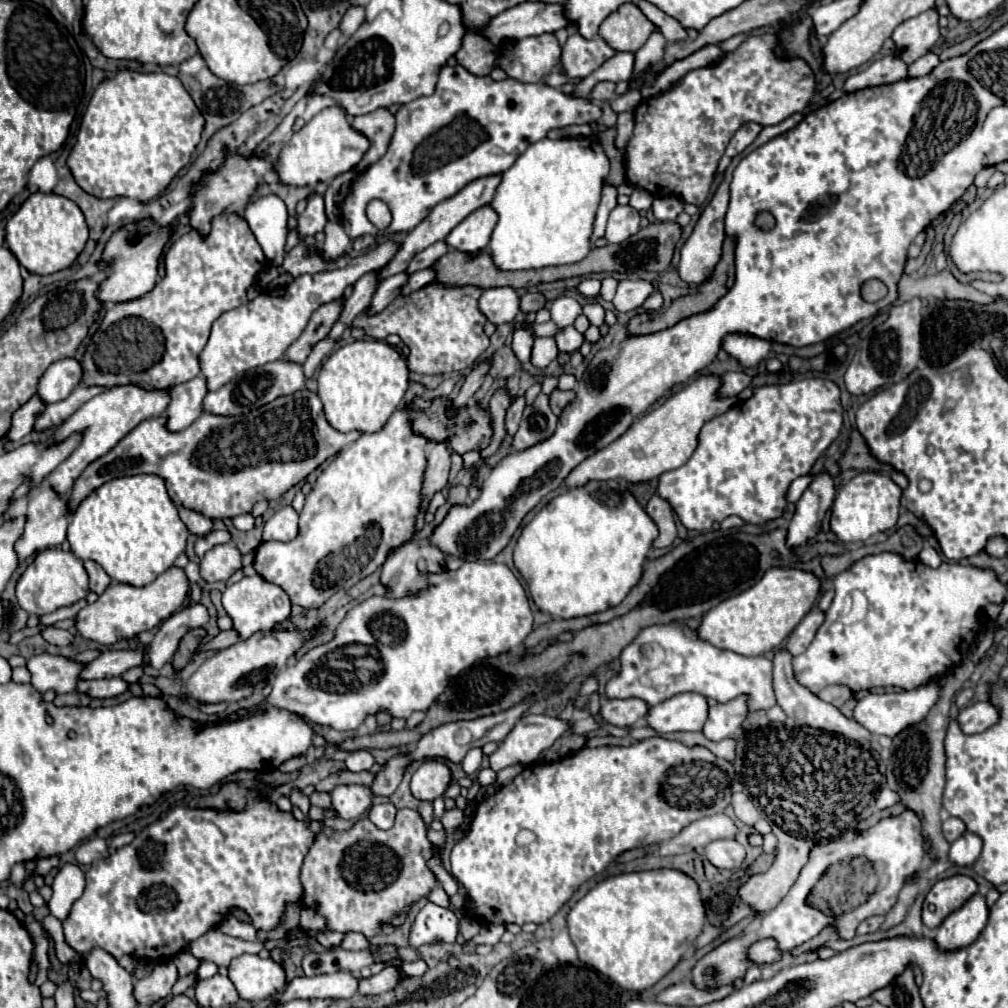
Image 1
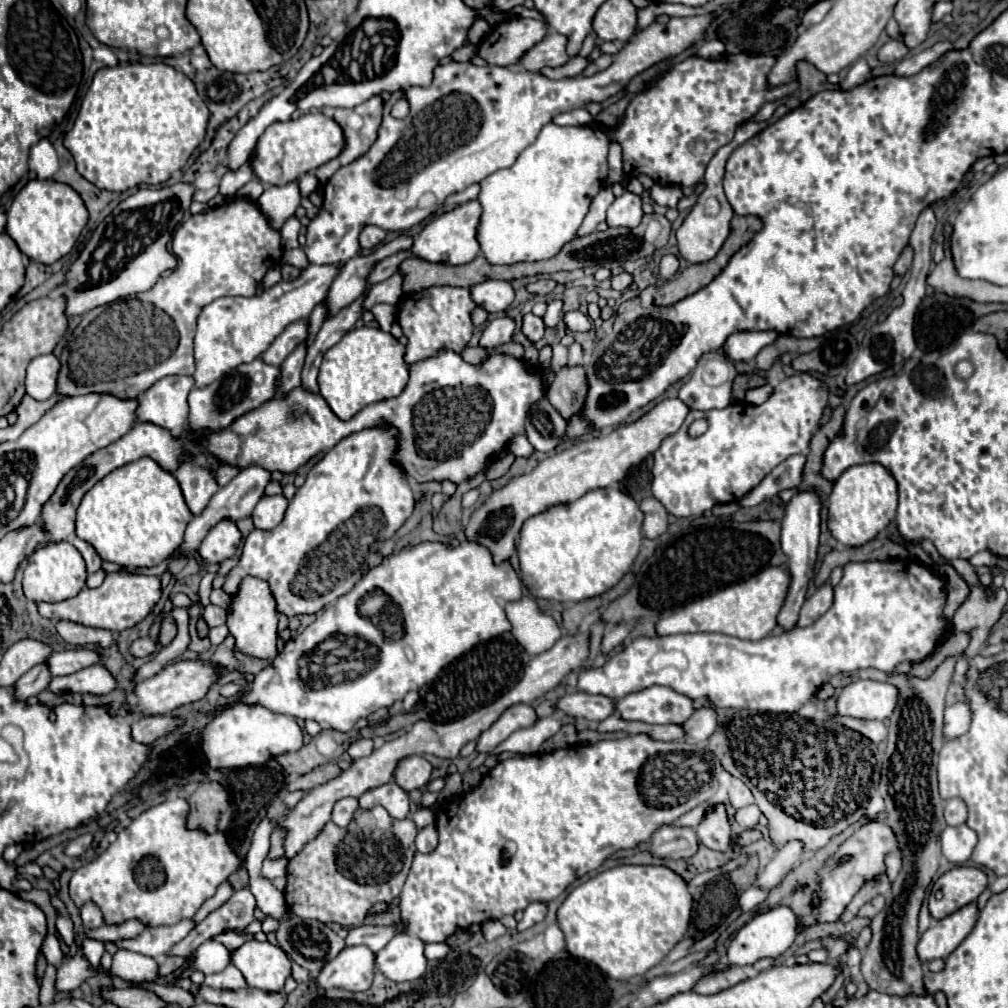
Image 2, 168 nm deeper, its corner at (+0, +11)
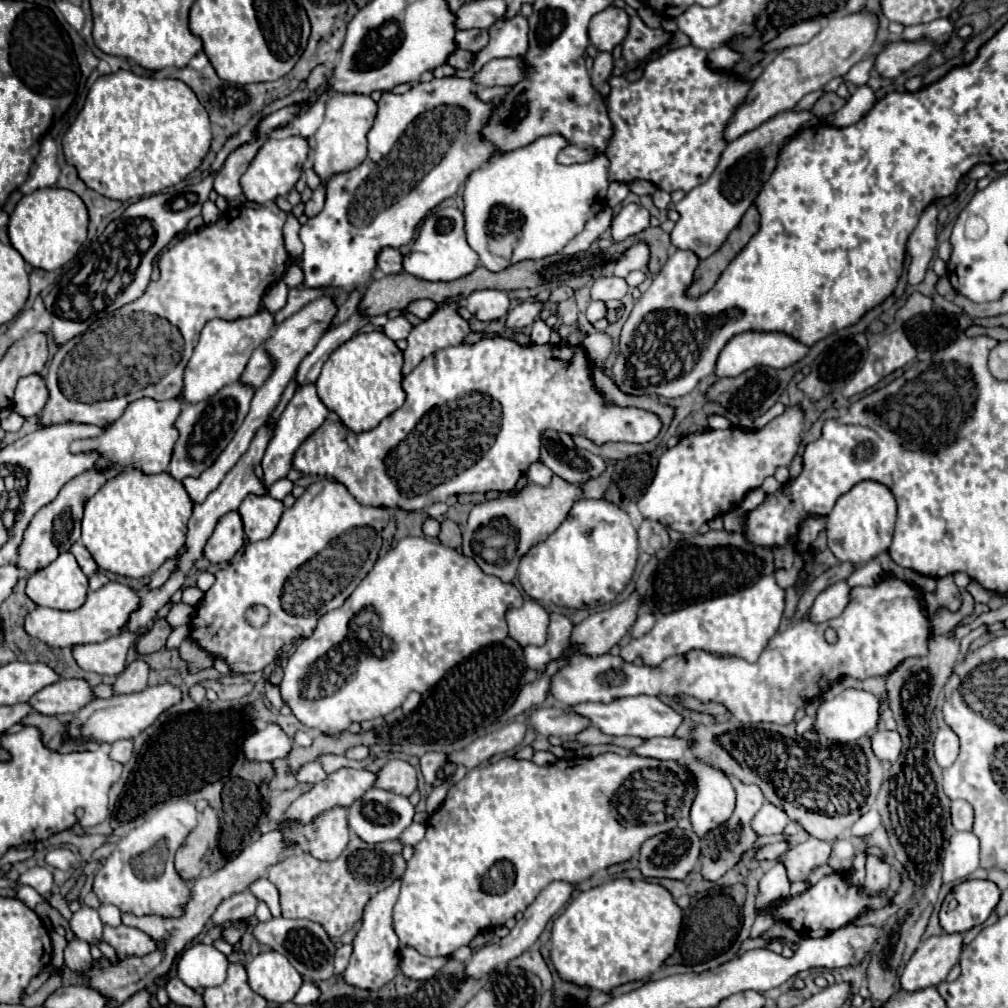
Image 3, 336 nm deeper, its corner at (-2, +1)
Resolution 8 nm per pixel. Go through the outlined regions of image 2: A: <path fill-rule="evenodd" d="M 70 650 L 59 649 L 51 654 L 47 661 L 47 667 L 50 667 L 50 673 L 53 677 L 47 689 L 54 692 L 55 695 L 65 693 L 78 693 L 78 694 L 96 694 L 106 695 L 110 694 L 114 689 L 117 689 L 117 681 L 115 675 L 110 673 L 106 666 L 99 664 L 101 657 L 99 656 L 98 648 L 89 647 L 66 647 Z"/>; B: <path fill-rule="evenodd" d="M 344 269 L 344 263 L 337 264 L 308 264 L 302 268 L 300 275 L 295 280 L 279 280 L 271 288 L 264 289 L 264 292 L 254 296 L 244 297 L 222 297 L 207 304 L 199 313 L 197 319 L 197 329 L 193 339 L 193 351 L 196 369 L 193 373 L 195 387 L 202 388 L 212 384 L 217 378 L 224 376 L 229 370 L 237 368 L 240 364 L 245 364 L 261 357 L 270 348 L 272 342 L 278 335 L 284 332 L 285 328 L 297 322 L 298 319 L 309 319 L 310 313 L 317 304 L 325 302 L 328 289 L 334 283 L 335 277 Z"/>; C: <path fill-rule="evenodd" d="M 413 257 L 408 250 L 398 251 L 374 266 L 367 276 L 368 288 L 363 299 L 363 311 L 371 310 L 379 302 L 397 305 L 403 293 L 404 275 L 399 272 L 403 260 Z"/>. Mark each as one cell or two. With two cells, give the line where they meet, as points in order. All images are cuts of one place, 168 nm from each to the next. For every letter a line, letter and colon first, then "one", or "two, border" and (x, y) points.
A: two, border (98, 663), (88, 665), (72, 673), (53, 677)
B: one
C: two, border (398, 271), (386, 279), (369, 285)

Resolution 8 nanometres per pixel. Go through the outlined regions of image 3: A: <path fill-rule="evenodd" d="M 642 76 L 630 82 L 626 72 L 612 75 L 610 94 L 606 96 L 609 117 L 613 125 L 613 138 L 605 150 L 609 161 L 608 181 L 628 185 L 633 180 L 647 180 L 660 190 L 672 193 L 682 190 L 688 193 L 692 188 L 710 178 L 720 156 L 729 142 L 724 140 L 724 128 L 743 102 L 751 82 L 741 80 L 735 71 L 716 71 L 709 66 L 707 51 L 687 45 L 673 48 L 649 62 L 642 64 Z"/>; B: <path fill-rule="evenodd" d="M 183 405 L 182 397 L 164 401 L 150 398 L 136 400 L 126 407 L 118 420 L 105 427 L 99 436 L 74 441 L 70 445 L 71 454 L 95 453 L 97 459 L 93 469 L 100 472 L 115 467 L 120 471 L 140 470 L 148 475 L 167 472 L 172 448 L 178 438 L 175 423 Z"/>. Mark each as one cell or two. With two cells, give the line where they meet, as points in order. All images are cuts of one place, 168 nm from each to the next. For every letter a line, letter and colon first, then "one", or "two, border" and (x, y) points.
A: one
B: one

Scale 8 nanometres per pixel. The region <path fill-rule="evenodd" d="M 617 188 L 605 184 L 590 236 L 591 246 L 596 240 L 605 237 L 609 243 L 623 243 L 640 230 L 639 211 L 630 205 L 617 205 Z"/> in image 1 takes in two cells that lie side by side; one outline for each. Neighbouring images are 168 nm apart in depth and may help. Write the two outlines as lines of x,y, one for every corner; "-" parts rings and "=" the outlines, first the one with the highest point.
605,184
602,188
601,199
596,212
593,224
592,235
590,236
591,246
593,247
596,240
605,237
607,220
610,213
617,207
617,188
613,185
=
618,204
608,217
605,239
612,244
623,243
626,239
638,233
641,228
640,218
639,211
634,207

